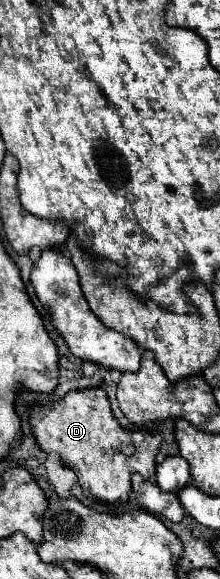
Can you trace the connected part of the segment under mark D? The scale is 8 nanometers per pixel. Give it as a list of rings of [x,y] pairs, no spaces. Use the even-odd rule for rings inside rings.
[[[102,388],[72,390],[58,402],[40,404],[40,406],[28,410],[28,418],[30,418],[30,426],[32,426],[32,432],[36,436],[38,446],[44,452],[56,452],[60,456],[62,464],[76,472],[78,482],[80,482],[80,486],[82,486],[82,490],[84,490],[84,494],[88,498],[98,498],[102,502],[120,506],[130,496],[130,490],[132,490],[130,474],[132,472],[138,472],[146,480],[154,480],[154,476],[156,476],[156,454],[160,450],[162,436],[154,434],[150,430],[126,430],[126,428],[122,428],[118,424],[118,420],[114,418],[112,408],[110,408],[110,400],[108,400],[108,396],[106,396],[106,392]],[[130,442],[134,444],[134,454],[132,456],[124,456],[122,450]]]

